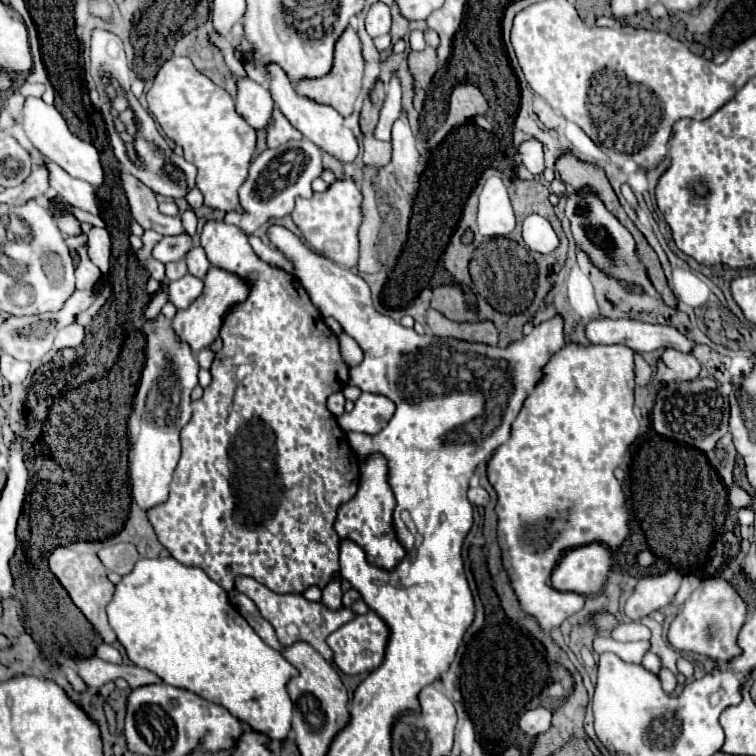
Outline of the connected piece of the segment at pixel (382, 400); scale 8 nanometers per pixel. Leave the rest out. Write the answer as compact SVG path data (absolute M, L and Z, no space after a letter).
M363 393L357 399L355 409L351 413L345 413L339 417L339 425L347 431L377 433L391 419L393 411L395 411L395 405L387 397Z

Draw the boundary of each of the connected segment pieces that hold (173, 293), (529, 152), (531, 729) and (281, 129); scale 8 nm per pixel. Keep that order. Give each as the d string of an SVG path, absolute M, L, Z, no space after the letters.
M185 275L177 281L169 283L169 299L175 303L177 309L187 309L203 291L203 279L197 279L193 275Z
M529 139L519 147L519 157L523 161L523 165L533 173L533 175L541 175L543 173L543 147L537 139Z
M537 707L537 709L527 711L519 719L519 727L529 737L537 737L539 733L545 733L551 727L551 711L545 707Z
M275 107L271 123L267 125L267 147L273 149L291 139L301 139L301 133L287 121L287 117L279 111L279 107Z

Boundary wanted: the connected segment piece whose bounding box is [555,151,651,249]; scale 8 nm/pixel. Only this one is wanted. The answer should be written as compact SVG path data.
M565 151L563 155L559 155L559 157L555 159L555 171L559 173L559 177L561 177L565 183L569 183L569 185L571 185L573 189L577 189L577 191L579 191L581 187L585 187L587 183L593 185L593 187L597 189L597 193L601 195L605 207L633 233L635 241L639 241L639 249L651 249L651 247L647 245L645 237L641 235L641 231L629 221L629 217L627 217L627 213L623 211L623 207L621 207L621 203L619 203L615 191L613 191L613 187L611 187L611 183L609 183L609 179L607 179L605 171L603 171L599 165L589 163L589 161L581 161L581 159L575 157L573 153Z

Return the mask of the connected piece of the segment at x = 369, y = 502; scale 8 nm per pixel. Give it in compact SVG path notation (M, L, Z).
M375 455L361 463L361 483L357 495L339 507L335 531L341 539L353 539L359 547L365 549L369 563L383 569L393 569L403 557L405 549L395 537L393 529L393 491L387 483L387 461L381 455Z

